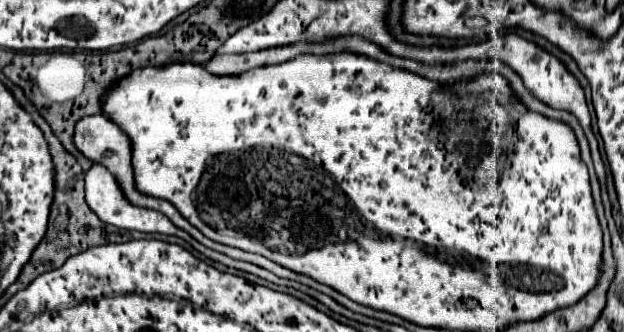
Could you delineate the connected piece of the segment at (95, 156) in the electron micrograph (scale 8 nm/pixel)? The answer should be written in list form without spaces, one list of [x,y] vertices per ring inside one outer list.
[[[87,115],[87,117],[79,119],[79,121],[75,123],[73,143],[75,143],[75,147],[77,147],[77,149],[79,149],[79,151],[81,151],[81,153],[91,161],[91,163],[99,163],[99,165],[111,169],[111,173],[115,173],[115,179],[119,181],[119,187],[123,187],[123,193],[127,193],[127,201],[131,201],[133,205],[143,205],[143,207],[147,207],[147,209],[155,209],[155,211],[163,213],[165,217],[171,217],[171,223],[173,223],[173,225],[179,225],[179,229],[187,231],[193,239],[197,239],[201,245],[205,245],[205,247],[209,247],[209,249],[215,249],[215,251],[219,251],[219,253],[223,253],[223,255],[227,255],[227,257],[233,257],[233,259],[247,261],[247,263],[253,263],[253,265],[257,265],[257,267],[263,267],[263,269],[275,273],[277,277],[283,277],[283,279],[291,279],[291,281],[299,281],[299,283],[301,283],[303,275],[293,273],[293,271],[289,271],[289,269],[283,269],[281,265],[277,265],[277,263],[273,263],[273,261],[269,261],[269,259],[265,259],[265,257],[261,257],[261,255],[245,253],[245,251],[241,251],[241,249],[227,247],[227,245],[221,245],[221,243],[215,243],[215,241],[207,239],[207,237],[205,237],[201,231],[197,231],[197,229],[195,229],[187,219],[183,219],[181,213],[179,213],[179,211],[177,211],[169,201],[141,195],[141,193],[135,189],[135,183],[133,183],[133,169],[131,169],[131,141],[129,141],[127,135],[125,135],[125,133],[123,133],[115,123],[111,123],[107,117],[103,117],[103,115]]]

